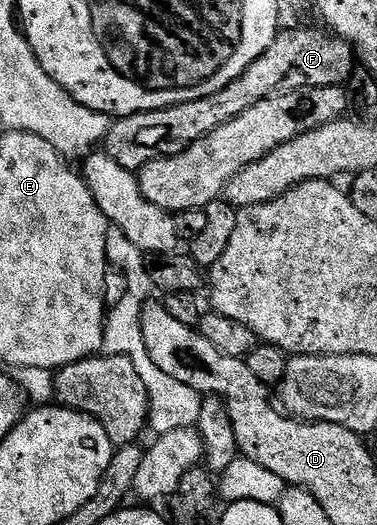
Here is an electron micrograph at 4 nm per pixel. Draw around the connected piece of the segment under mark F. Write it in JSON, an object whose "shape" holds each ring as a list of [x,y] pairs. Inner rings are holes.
{"shape":[[[291,28],[279,35],[255,62],[233,82],[215,94],[197,98],[193,102],[181,102],[168,108],[152,112],[138,112],[132,116],[120,116],[107,132],[105,151],[121,166],[138,170],[162,156],[174,156],[177,146],[197,142],[205,134],[217,130],[249,106],[257,106],[270,96],[300,92],[302,88],[334,88],[345,84],[345,80],[357,72],[355,50],[330,31],[318,32],[315,28]],[[179,144],[179,145],[175,145]]]}

